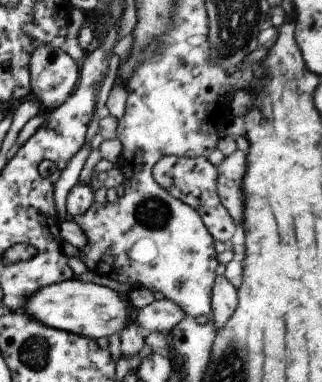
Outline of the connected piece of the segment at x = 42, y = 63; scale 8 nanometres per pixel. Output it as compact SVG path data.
M39 46L29 56L29 89L45 112L61 106L79 78L75 62L64 50Z

